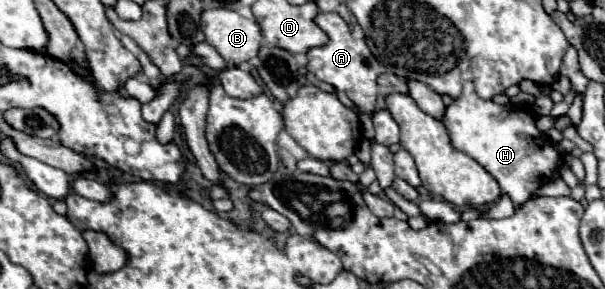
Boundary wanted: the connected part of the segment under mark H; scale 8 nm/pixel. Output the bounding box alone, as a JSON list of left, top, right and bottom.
[444,82,562,208]

